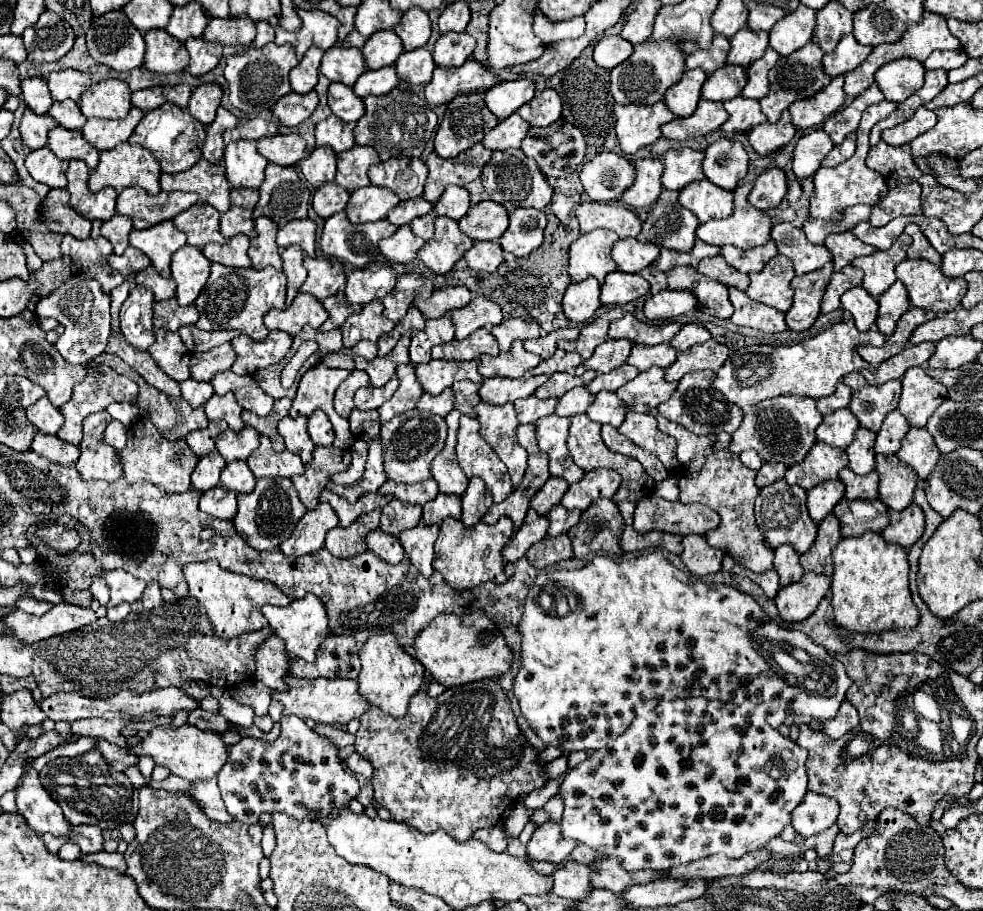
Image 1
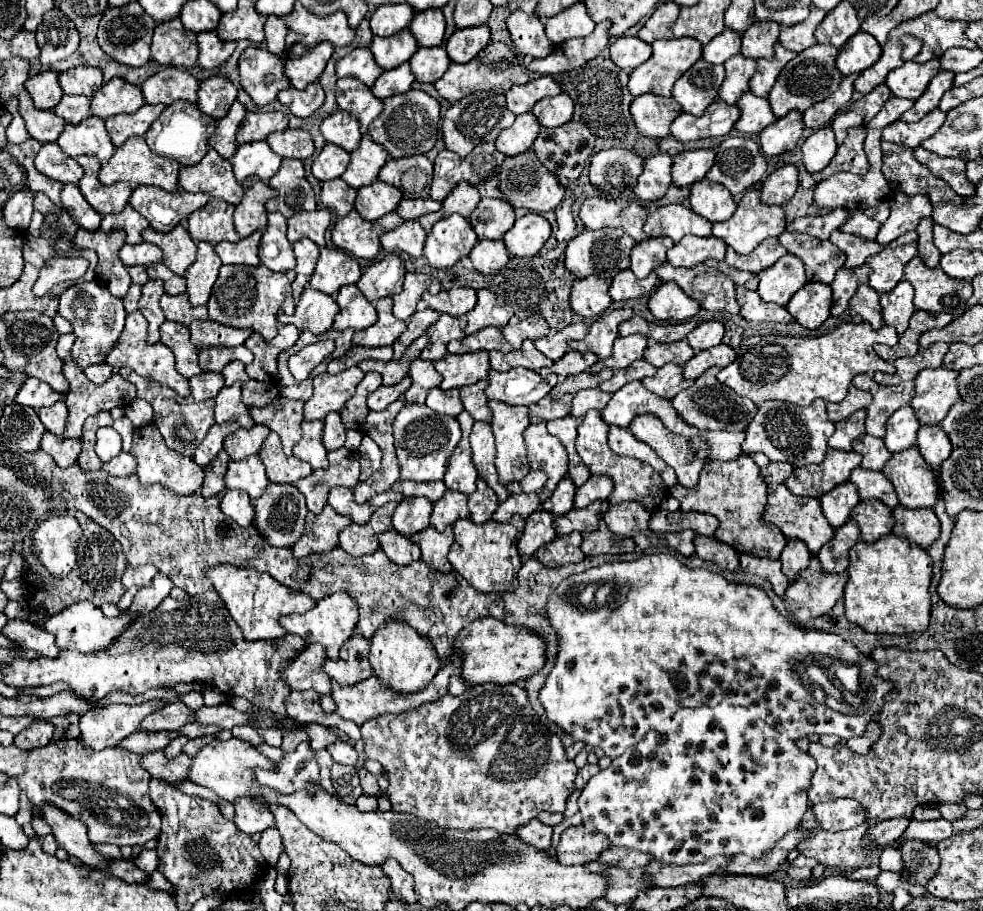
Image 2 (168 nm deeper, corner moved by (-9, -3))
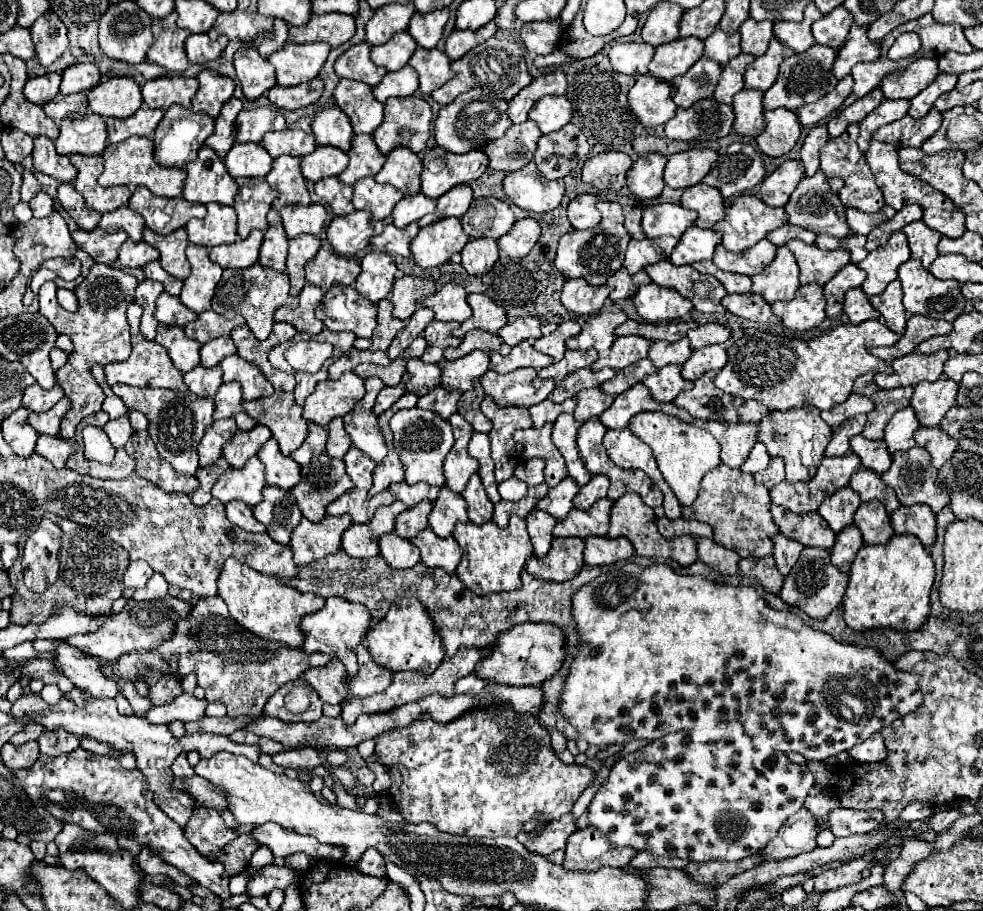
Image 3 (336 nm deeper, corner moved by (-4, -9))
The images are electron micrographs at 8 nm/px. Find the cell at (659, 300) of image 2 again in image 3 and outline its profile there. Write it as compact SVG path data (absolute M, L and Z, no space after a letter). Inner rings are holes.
M654 282L640 286L634 304L638 314L646 322L672 322L686 316L692 310L692 302L682 298L676 290L658 286Z

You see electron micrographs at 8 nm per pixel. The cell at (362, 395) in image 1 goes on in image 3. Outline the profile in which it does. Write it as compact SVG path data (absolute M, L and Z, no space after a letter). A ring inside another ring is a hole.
M406 372L404 376L402 376L402 382L398 384L398 386L392 386L392 388L384 388L380 394L378 394L378 398L376 398L376 404L374 404L374 414L376 416L380 416L382 412L386 412L404 392L406 392L406 382L410 380L410 374Z

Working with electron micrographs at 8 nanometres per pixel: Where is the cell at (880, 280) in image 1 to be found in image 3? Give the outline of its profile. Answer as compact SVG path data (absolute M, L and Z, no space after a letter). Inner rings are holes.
M900 230L894 232L884 246L872 250L862 262L858 262L856 266L866 270L868 274L862 284L866 296L874 296L886 290L886 286L892 280L896 280L898 266L904 264L906 260L910 260L910 248L908 248L906 234Z

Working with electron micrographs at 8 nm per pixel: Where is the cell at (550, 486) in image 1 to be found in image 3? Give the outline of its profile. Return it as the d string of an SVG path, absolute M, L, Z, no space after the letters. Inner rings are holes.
M566 476L556 488L550 488L550 492L536 504L536 508L552 514L552 516L560 522L560 520L564 520L564 518L568 516L568 512L574 508L572 500L574 500L574 496L576 496L578 490L580 490L580 488L578 488L576 480L570 478L570 476Z

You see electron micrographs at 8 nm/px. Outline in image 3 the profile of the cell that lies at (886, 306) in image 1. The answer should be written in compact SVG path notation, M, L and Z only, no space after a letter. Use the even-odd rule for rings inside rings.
M898 280L890 282L888 288L882 294L876 294L870 298L872 306L884 316L886 326L896 332L902 334L906 328L906 310L902 306L902 286Z

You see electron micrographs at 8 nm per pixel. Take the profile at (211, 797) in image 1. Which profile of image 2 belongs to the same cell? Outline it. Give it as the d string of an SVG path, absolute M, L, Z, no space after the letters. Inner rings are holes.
M237 798L235 800L235 818L233 822L237 824L237 828L245 834L255 834L255 832L263 832L273 824L273 816L269 812L267 806L259 806L253 804L253 800L249 798Z

